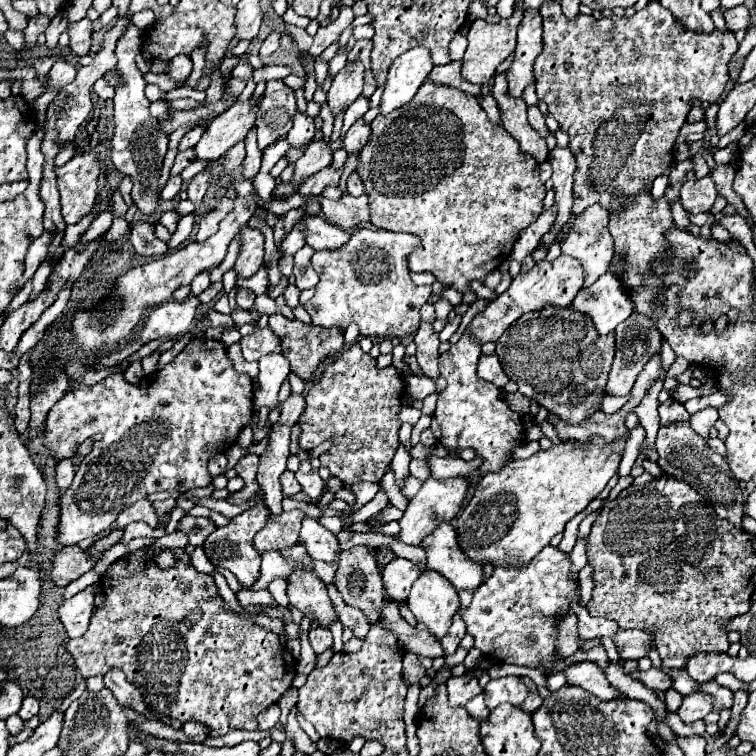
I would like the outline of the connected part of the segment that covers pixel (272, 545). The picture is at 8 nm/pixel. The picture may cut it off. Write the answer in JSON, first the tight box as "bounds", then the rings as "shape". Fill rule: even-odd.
{"bounds":[254,510,306,552],"shape":[[[290,510],[282,512],[280,516],[268,516],[266,526],[256,534],[254,546],[256,550],[270,552],[270,550],[284,550],[298,542],[300,536],[300,524],[306,518],[302,510]]]}

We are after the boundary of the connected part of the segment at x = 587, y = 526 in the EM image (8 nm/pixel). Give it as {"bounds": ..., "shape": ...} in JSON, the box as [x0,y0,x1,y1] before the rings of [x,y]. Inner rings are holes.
{"bounds":[578,510,600,538],"shape":[[[600,510],[590,513],[579,525],[578,538],[587,538],[590,534],[592,524],[596,520]]]}

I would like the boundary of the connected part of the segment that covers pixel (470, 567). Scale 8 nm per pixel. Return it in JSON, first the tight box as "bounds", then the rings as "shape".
{"bounds":[420,524,484,592],"shape":[[[440,524],[430,536],[422,540],[420,546],[428,556],[426,566],[448,578],[456,590],[474,592],[484,582],[482,566],[462,552],[452,524]]]}

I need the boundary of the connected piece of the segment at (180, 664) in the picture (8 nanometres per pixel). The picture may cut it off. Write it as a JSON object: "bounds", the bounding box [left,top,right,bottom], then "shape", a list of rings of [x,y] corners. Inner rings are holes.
{"bounds":[68,548,296,736],"shape":[[[174,548],[172,552],[174,552],[174,556],[178,560],[176,566],[172,566],[172,568],[160,568],[154,562],[154,558],[152,558],[154,552],[150,556],[146,556],[142,550],[138,550],[134,554],[128,554],[128,556],[120,558],[120,560],[116,560],[116,562],[112,562],[106,568],[106,572],[102,574],[102,592],[104,592],[106,600],[104,600],[102,606],[98,606],[94,610],[88,632],[84,636],[74,638],[74,640],[68,642],[68,652],[76,660],[76,668],[82,672],[84,678],[104,675],[112,668],[118,668],[118,670],[122,670],[126,674],[126,680],[128,682],[132,682],[134,686],[140,686],[140,692],[142,692],[144,700],[154,710],[158,710],[158,712],[162,712],[166,716],[172,716],[172,718],[180,720],[182,724],[184,722],[190,722],[190,720],[202,722],[202,724],[206,724],[210,728],[210,736],[222,736],[222,734],[226,734],[226,732],[234,729],[256,730],[258,726],[258,714],[264,712],[270,704],[276,704],[280,700],[280,696],[292,686],[294,672],[296,672],[296,660],[294,660],[294,656],[288,652],[288,648],[280,642],[280,638],[274,632],[258,626],[256,622],[248,620],[246,616],[240,616],[240,614],[232,612],[224,604],[222,596],[218,594],[218,588],[216,588],[212,576],[194,570],[194,566],[190,564],[190,556],[182,548]]]}

